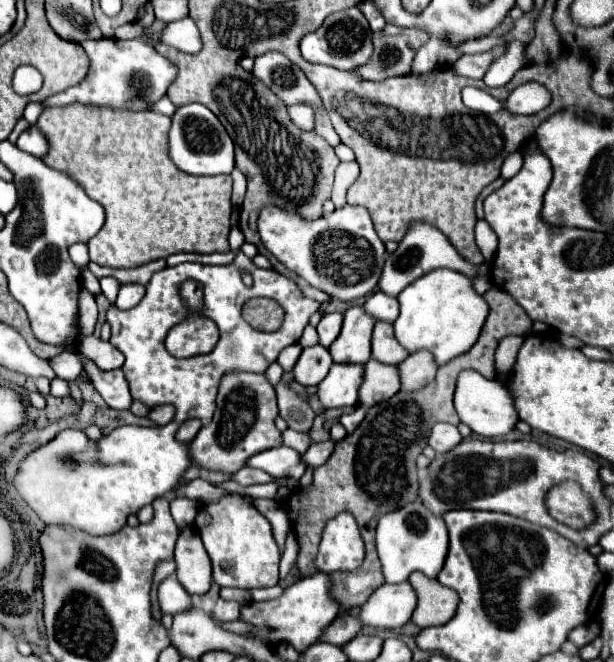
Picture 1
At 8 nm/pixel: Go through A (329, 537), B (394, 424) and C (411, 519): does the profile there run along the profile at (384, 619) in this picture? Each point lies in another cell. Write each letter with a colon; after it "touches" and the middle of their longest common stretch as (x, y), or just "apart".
A: apart
B: touches (372, 593)
C: touches (396, 583)

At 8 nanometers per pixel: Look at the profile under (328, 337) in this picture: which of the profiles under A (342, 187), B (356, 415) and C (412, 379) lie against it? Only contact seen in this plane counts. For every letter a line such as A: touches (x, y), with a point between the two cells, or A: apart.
A: apart
B: apart
C: apart

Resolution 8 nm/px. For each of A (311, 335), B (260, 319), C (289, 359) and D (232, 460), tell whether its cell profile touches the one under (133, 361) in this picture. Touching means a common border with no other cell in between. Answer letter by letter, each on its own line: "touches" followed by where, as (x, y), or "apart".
A: touches (302, 332)
B: touches (254, 327)
C: touches (283, 349)
D: touches (218, 387)

